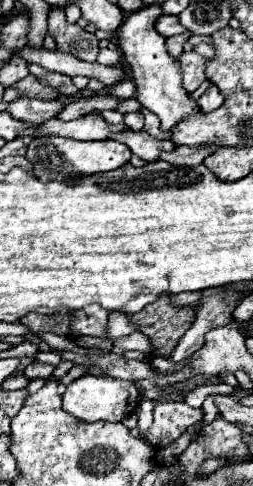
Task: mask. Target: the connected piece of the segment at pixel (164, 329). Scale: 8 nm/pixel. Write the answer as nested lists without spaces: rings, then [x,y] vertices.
[[[160,296],[160,300],[154,300],[148,308],[142,308],[140,314],[132,314],[128,318],[142,334],[150,338],[154,348],[152,356],[168,358],[172,348],[176,348],[178,340],[192,326],[194,316],[196,312],[192,306],[176,308],[170,304],[170,296]]]

